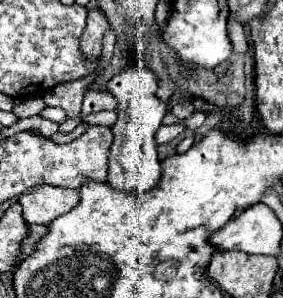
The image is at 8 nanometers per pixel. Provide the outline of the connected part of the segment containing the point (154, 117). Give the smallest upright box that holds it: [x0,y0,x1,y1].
[108,60,166,192]

